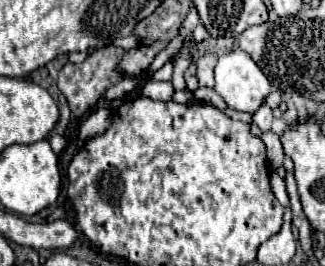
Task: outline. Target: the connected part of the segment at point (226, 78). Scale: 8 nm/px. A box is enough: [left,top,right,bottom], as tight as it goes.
[214,49,272,113]

